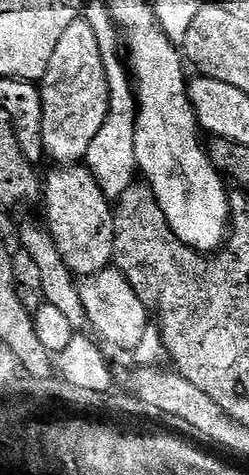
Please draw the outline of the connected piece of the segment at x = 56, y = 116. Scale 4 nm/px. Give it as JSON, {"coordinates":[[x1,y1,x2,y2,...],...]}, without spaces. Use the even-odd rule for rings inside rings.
{"coordinates":[[81,19,66,27,54,56,50,58,50,67,38,86,42,103,42,143,45,154,49,158,52,156,57,166,83,162,90,151,90,143,94,143,98,131,102,131,102,123,106,123,110,103,106,67,102,67,102,51,98,51,98,38,94,36,88,21]]}

